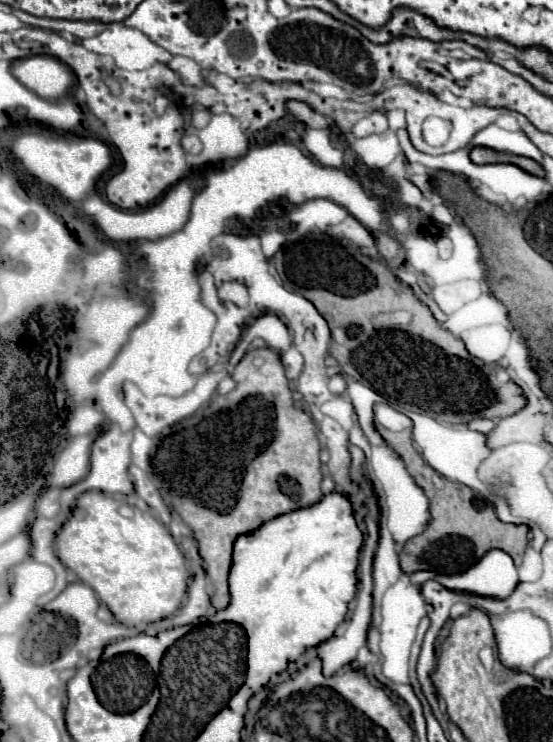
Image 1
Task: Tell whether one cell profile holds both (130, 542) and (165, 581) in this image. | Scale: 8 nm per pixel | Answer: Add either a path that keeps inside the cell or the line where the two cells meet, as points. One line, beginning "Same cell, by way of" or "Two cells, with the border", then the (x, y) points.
Same cell, by way of (160, 551)

